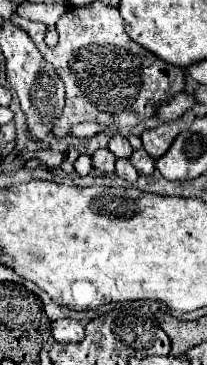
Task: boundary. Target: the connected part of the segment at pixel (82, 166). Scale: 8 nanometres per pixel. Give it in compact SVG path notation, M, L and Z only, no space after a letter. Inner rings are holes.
M82 153L82 155L76 159L74 167L76 167L76 173L78 173L78 175L82 175L82 177L88 175L88 173L92 171L92 157L86 155L86 153Z

